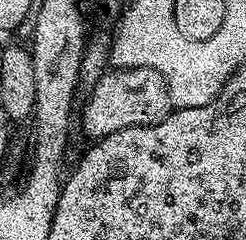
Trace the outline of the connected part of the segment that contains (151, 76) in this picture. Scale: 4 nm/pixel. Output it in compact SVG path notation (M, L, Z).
M128 68L117 75L120 76L104 74L90 91L91 98L83 112L83 128L93 136L91 138L117 134L126 128L149 128L153 124L159 124L173 111L170 90L154 70Z

